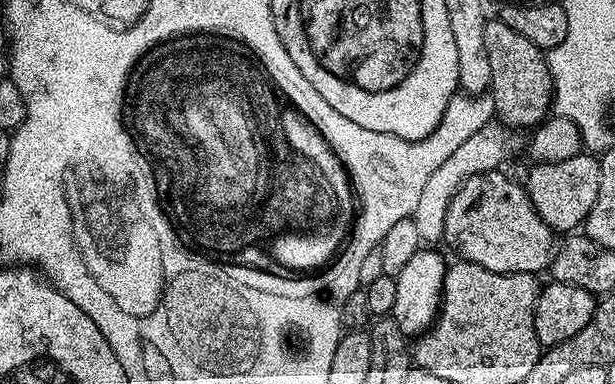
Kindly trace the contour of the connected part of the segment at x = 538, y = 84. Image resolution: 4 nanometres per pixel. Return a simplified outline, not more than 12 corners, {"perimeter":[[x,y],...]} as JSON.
{"perimeter":[[486,23],[496,119],[532,130],[550,115],[546,53]]}

